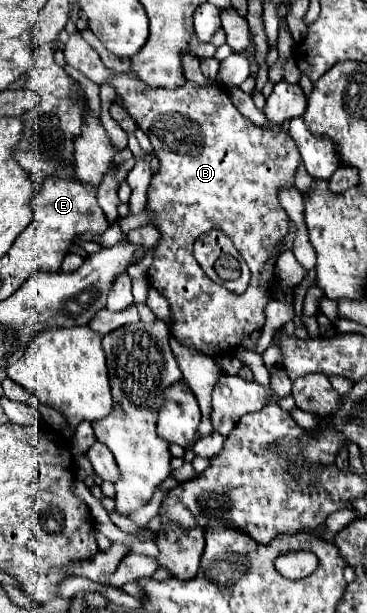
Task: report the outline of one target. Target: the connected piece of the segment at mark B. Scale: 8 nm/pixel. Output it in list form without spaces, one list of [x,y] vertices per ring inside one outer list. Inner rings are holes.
[[[79,33],[71,35],[65,45],[65,59],[71,67],[81,71],[95,83],[111,83],[115,85],[117,95],[125,101],[127,111],[137,121],[139,129],[147,133],[153,153],[159,159],[159,173],[153,177],[149,187],[147,211],[153,213],[151,225],[161,233],[161,241],[153,247],[153,265],[149,267],[151,285],[167,297],[171,305],[171,335],[179,339],[183,345],[189,345],[209,357],[229,355],[243,339],[247,339],[253,331],[263,329],[265,325],[265,307],[271,301],[271,291],[263,291],[259,285],[259,277],[263,273],[265,263],[277,255],[277,245],[283,243],[289,233],[289,217],[279,203],[279,189],[295,185],[295,171],[301,165],[301,157],[295,141],[279,123],[267,123],[263,127],[253,125],[247,117],[243,117],[237,107],[231,103],[229,93],[221,85],[199,87],[195,83],[185,83],[179,89],[147,89],[139,79],[131,73],[113,75],[99,59],[97,51],[89,47]],[[219,229],[223,231],[241,253],[245,263],[251,269],[251,285],[237,301],[237,295],[231,295],[221,285],[213,283],[205,277],[203,269],[193,257],[193,243],[199,235]]]

